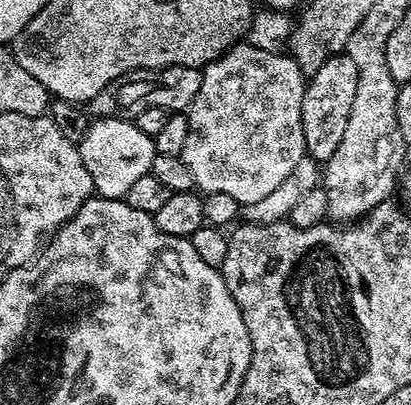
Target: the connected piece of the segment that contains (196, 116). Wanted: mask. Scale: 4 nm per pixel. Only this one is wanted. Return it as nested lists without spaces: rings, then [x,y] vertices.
[[[238,44],[230,48],[227,53],[220,54],[214,62],[208,62],[201,70],[199,96],[195,96],[195,100],[189,105],[187,111],[189,115],[187,145],[183,147],[181,153],[183,164],[187,164],[187,168],[191,168],[194,187],[205,194],[224,192],[227,196],[235,196],[235,200],[245,206],[263,200],[263,196],[268,196],[273,189],[279,188],[279,184],[283,184],[283,180],[287,180],[287,176],[291,176],[295,164],[299,164],[299,160],[306,157],[305,141],[303,140],[303,112],[301,111],[306,85],[306,77],[297,67],[296,61],[285,52],[263,51],[262,48],[250,44]]]

